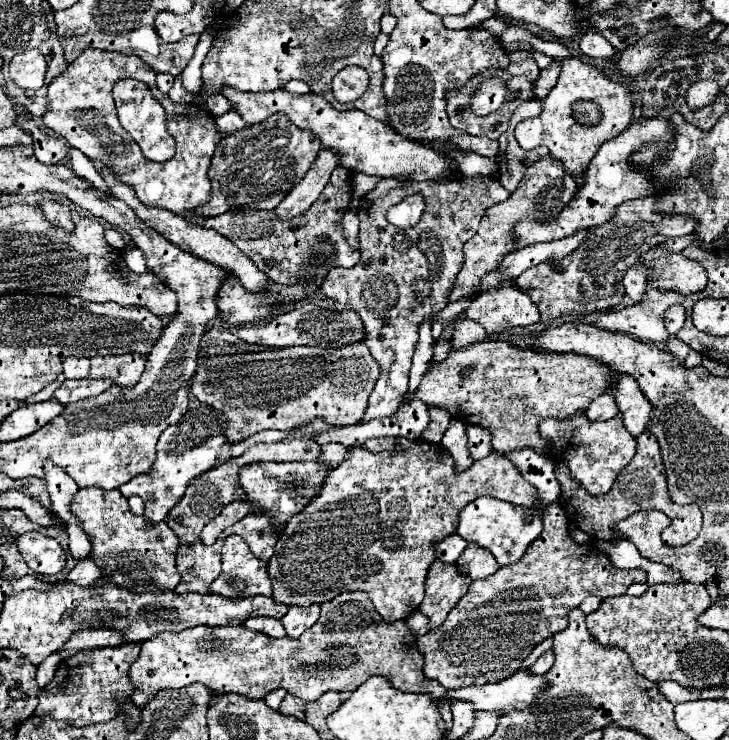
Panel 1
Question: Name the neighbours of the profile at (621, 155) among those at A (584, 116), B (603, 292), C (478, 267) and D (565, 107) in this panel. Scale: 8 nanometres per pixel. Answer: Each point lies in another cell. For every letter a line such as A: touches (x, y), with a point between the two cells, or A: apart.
A: apart
B: touches (617, 207)
C: touches (539, 219)
D: touches (597, 151)

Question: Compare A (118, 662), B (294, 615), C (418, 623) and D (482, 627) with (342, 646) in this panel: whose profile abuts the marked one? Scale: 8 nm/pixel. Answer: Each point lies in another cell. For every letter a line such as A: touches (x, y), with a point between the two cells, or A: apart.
A: touches (128, 672)
B: touches (309, 627)
C: touches (409, 630)
D: touches (422, 668)

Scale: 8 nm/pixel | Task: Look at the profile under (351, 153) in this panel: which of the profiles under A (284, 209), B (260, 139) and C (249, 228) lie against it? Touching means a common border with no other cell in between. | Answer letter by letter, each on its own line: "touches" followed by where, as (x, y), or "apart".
A: touches (335, 153)
B: touches (291, 122)
C: touches (345, 168)

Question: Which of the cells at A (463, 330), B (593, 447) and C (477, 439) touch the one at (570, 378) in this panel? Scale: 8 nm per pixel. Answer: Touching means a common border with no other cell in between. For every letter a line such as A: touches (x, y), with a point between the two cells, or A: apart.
A: touches (468, 346)
B: touches (554, 419)
C: touches (487, 430)

